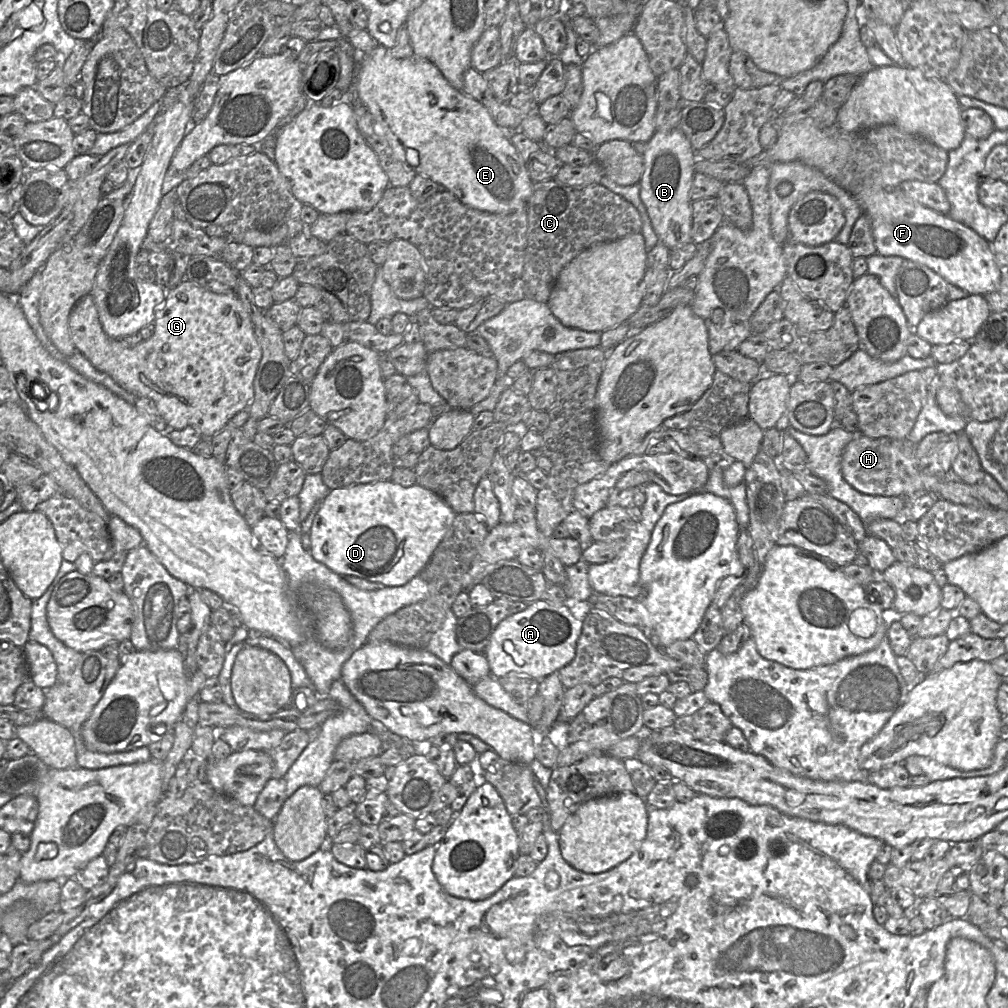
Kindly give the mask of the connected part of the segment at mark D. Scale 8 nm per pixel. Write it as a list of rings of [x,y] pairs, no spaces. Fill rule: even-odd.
[[[391,480],[377,481],[368,484],[357,484],[346,488],[333,489],[327,497],[320,503],[320,508],[316,513],[309,532],[311,540],[312,557],[327,566],[330,570],[343,577],[356,577],[369,582],[381,583],[384,586],[402,586],[417,576],[430,561],[435,549],[442,541],[447,531],[451,527],[456,513],[452,508],[434,492],[419,485],[403,487],[395,484]]]

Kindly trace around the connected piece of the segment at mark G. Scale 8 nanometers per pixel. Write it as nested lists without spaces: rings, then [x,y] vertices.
[[[184,279],[176,287],[166,292],[165,301],[156,311],[153,323],[155,328],[149,339],[142,340],[135,347],[124,346],[119,340],[108,337],[103,331],[91,294],[82,297],[75,304],[68,319],[69,332],[75,347],[97,369],[109,374],[116,382],[135,396],[147,396],[151,398],[155,402],[160,415],[170,428],[182,429],[191,425],[202,434],[202,437],[210,439],[214,434],[223,429],[236,413],[247,409],[254,397],[254,376],[256,375],[257,367],[262,358],[262,349],[255,336],[251,318],[236,295],[217,294]]]

